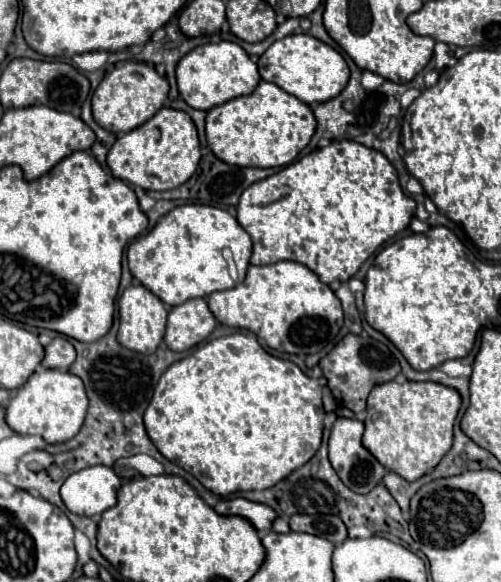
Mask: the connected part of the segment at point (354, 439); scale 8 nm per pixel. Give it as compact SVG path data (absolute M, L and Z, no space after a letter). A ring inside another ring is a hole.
M338 417L330 439L328 439L328 457L332 467L336 469L338 477L342 479L342 483L352 489L354 493L366 495L370 493L386 475L386 469L376 461L376 457L362 445L362 433L364 433L364 423L358 419L346 419L346 417Z

